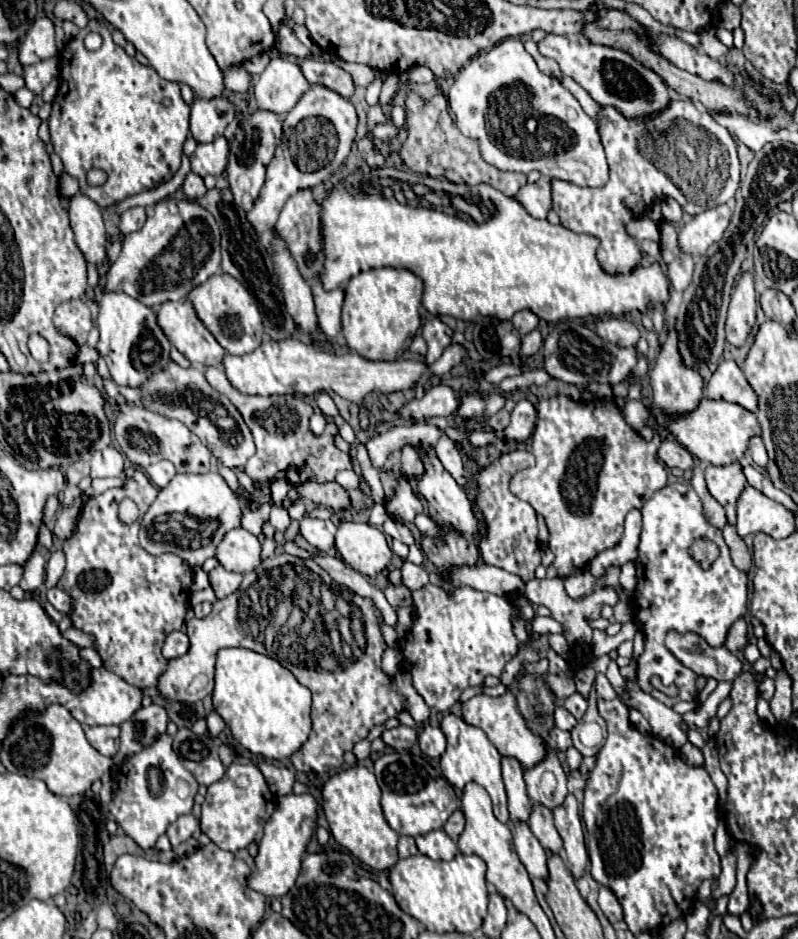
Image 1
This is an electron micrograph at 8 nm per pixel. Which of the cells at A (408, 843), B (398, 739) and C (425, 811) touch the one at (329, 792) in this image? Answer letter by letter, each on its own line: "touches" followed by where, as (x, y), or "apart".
A: touches (396, 847)
B: apart
C: touches (380, 803)

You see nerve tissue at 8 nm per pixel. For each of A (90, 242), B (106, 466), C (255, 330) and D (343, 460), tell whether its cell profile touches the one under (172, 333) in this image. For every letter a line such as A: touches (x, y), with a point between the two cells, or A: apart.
A: apart
B: apart
C: touches (206, 326)
D: touches (212, 365)

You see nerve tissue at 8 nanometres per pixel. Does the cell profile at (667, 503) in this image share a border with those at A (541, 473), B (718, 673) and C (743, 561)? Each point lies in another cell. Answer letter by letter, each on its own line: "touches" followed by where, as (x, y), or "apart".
A: touches (652, 496)
B: touches (685, 633)
C: touches (731, 555)

